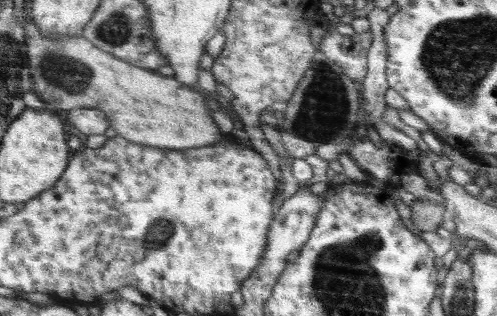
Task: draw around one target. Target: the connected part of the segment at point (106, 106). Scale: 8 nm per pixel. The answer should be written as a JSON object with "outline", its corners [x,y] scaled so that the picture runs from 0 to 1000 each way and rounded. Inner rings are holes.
{"outline":[[[50,57],[56,101],[58,209],[66,215],[66,291],[87,310],[95,351],[135,354],[161,342],[203,345],[235,427],[276,456],[348,475],[400,468],[412,456],[437,456],[449,443],[449,418],[429,383],[427,351],[416,342],[412,304],[398,275],[372,269],[326,225],[304,225],[260,203],[209,155],[195,152],[167,114],[91,114],[62,57]]]}

